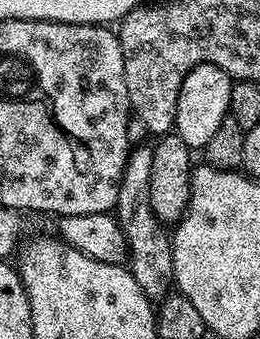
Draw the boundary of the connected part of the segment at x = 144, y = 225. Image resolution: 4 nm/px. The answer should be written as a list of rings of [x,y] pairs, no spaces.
[[[147,144],[130,148],[129,158],[125,164],[125,174],[119,187],[115,216],[123,227],[129,241],[129,273],[139,283],[139,287],[151,299],[164,299],[170,296],[173,284],[173,238],[170,230],[151,211],[151,159],[153,150]]]

